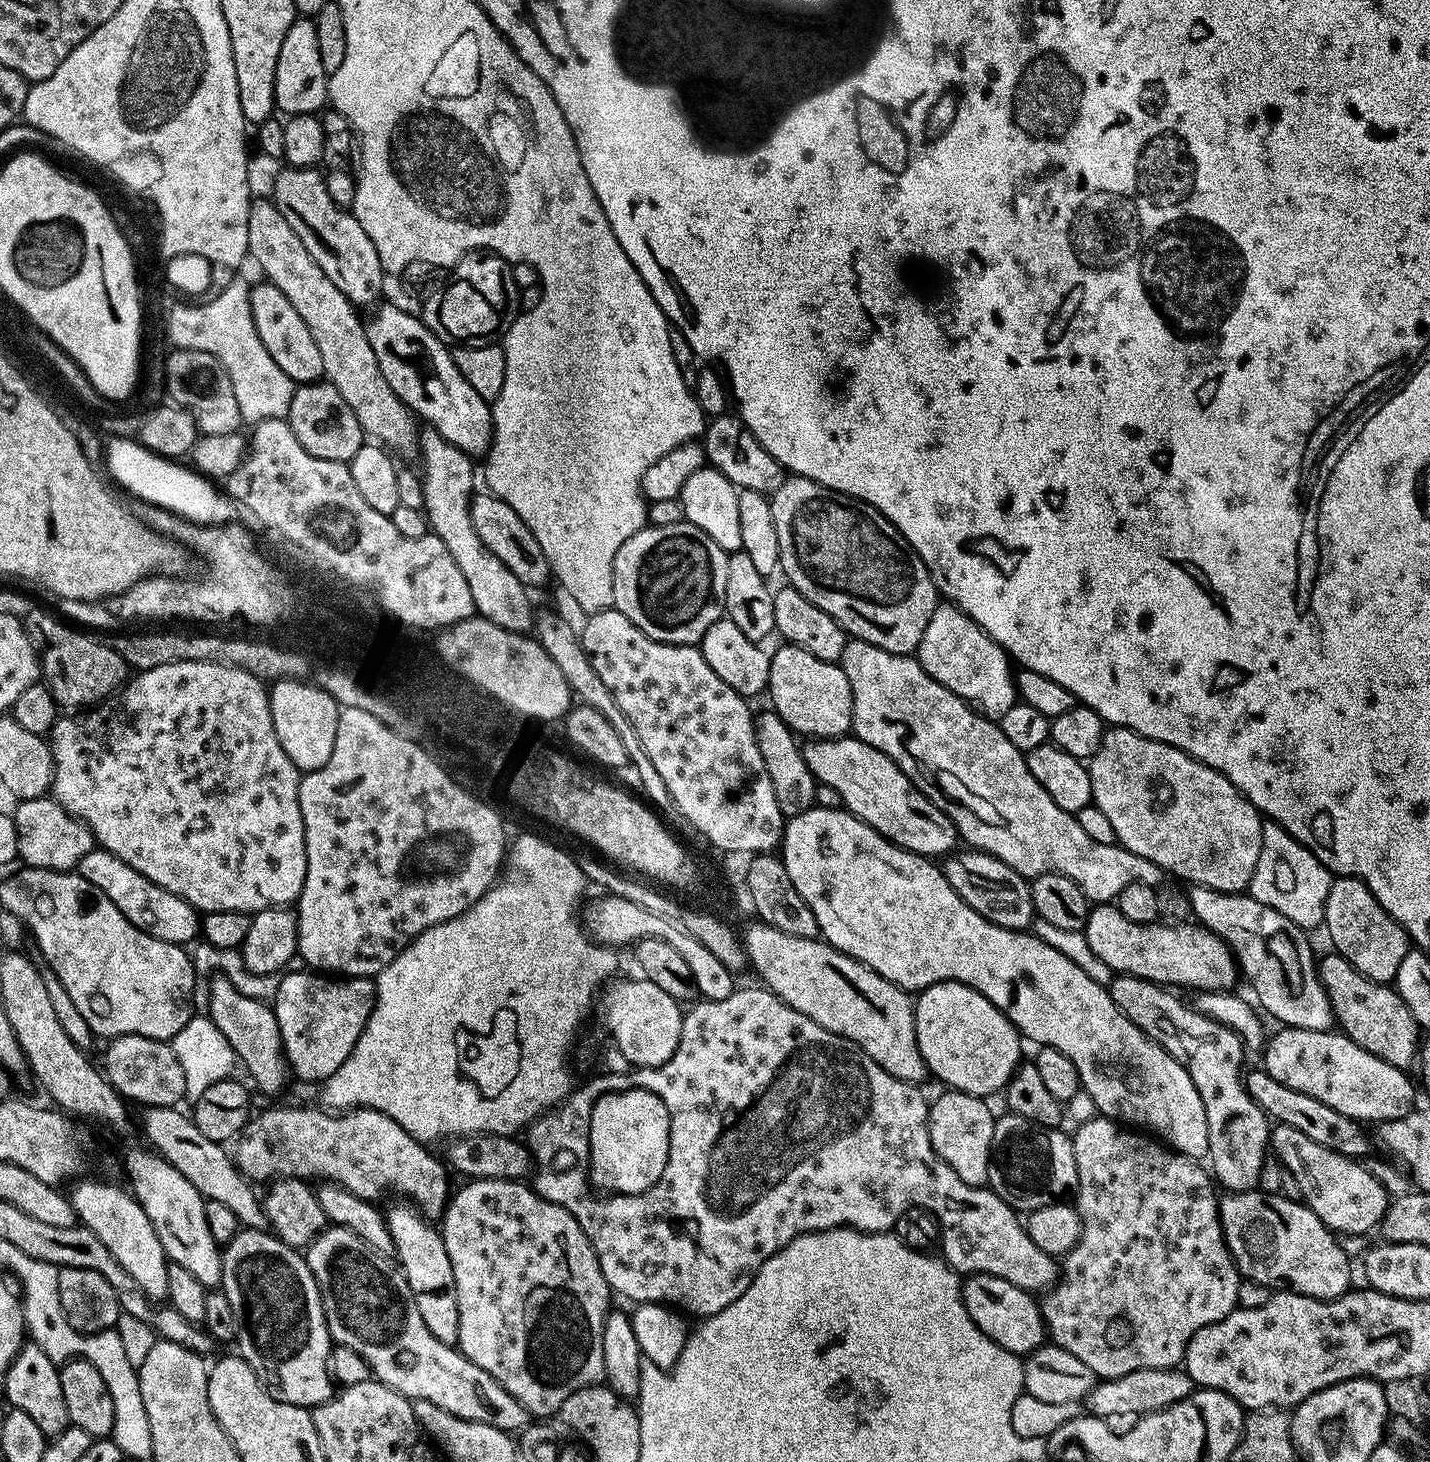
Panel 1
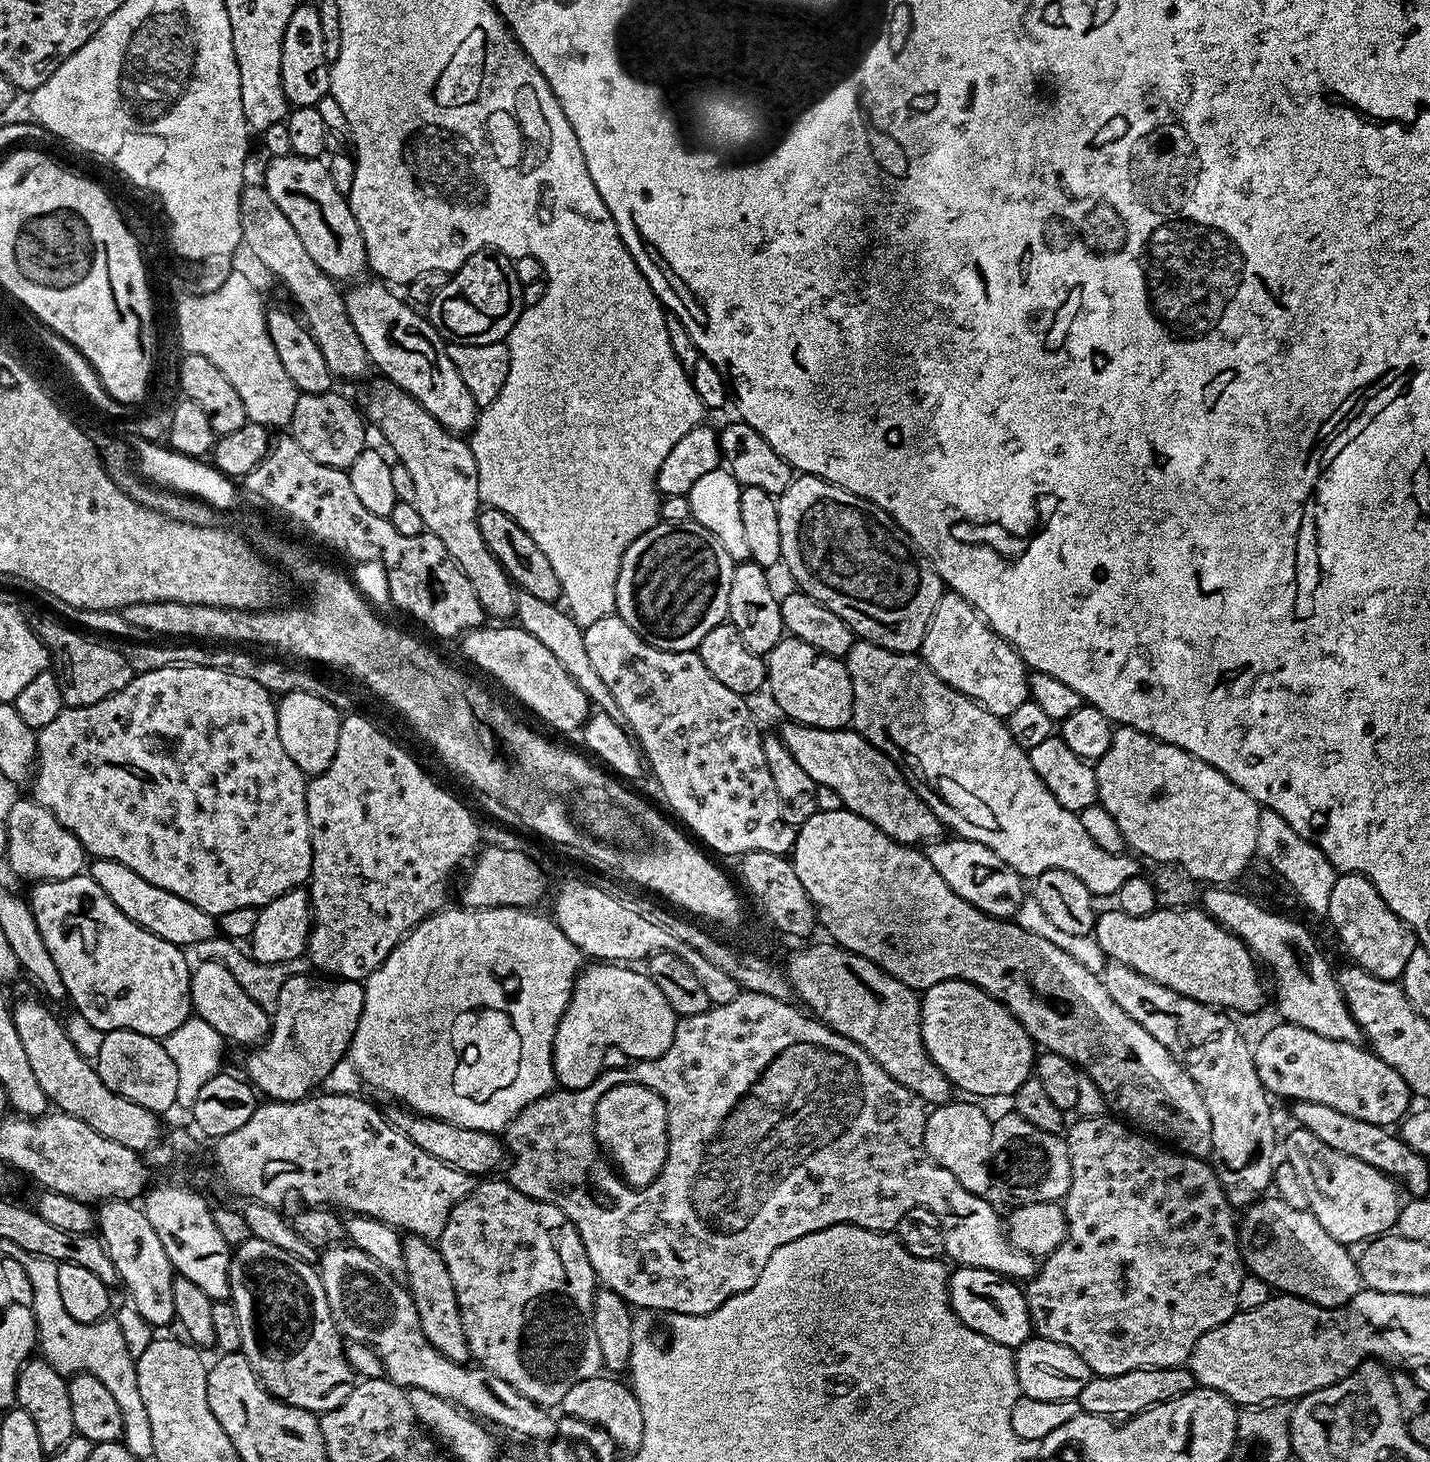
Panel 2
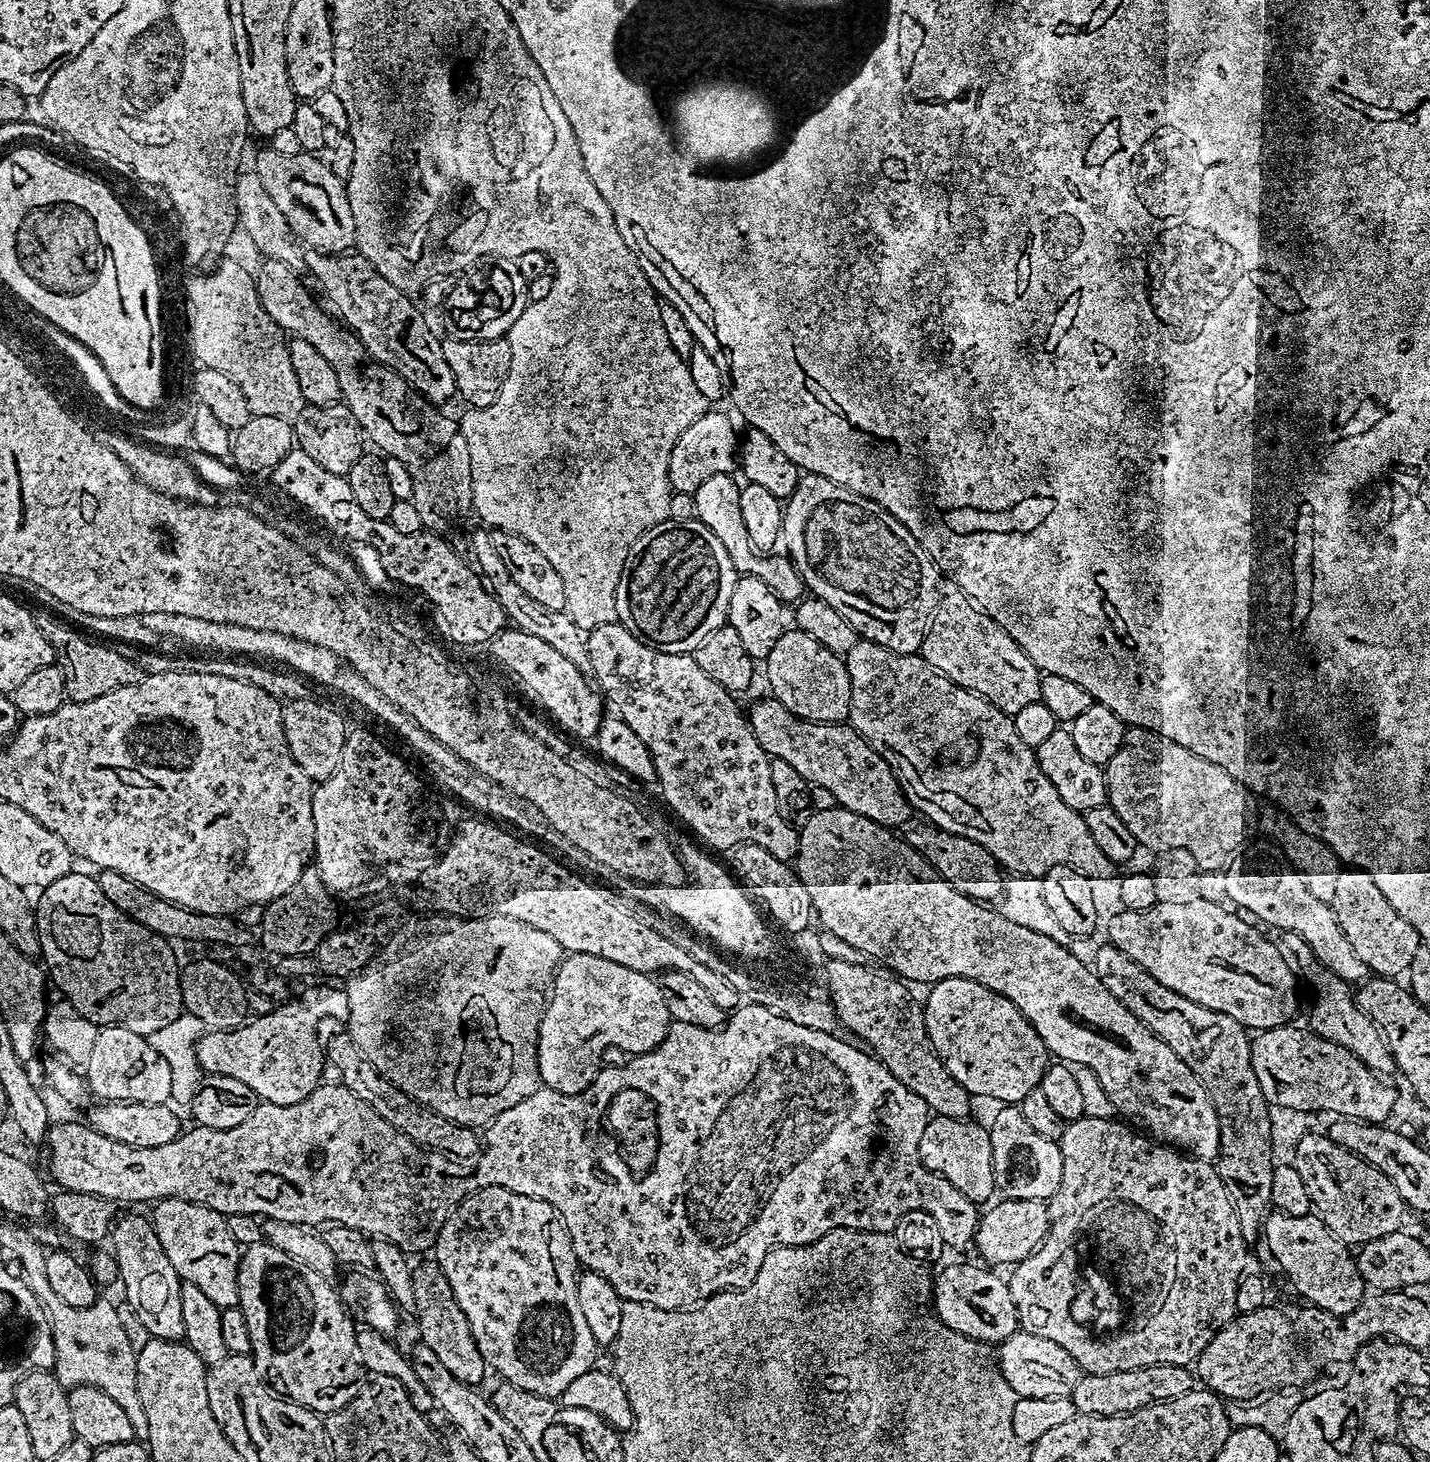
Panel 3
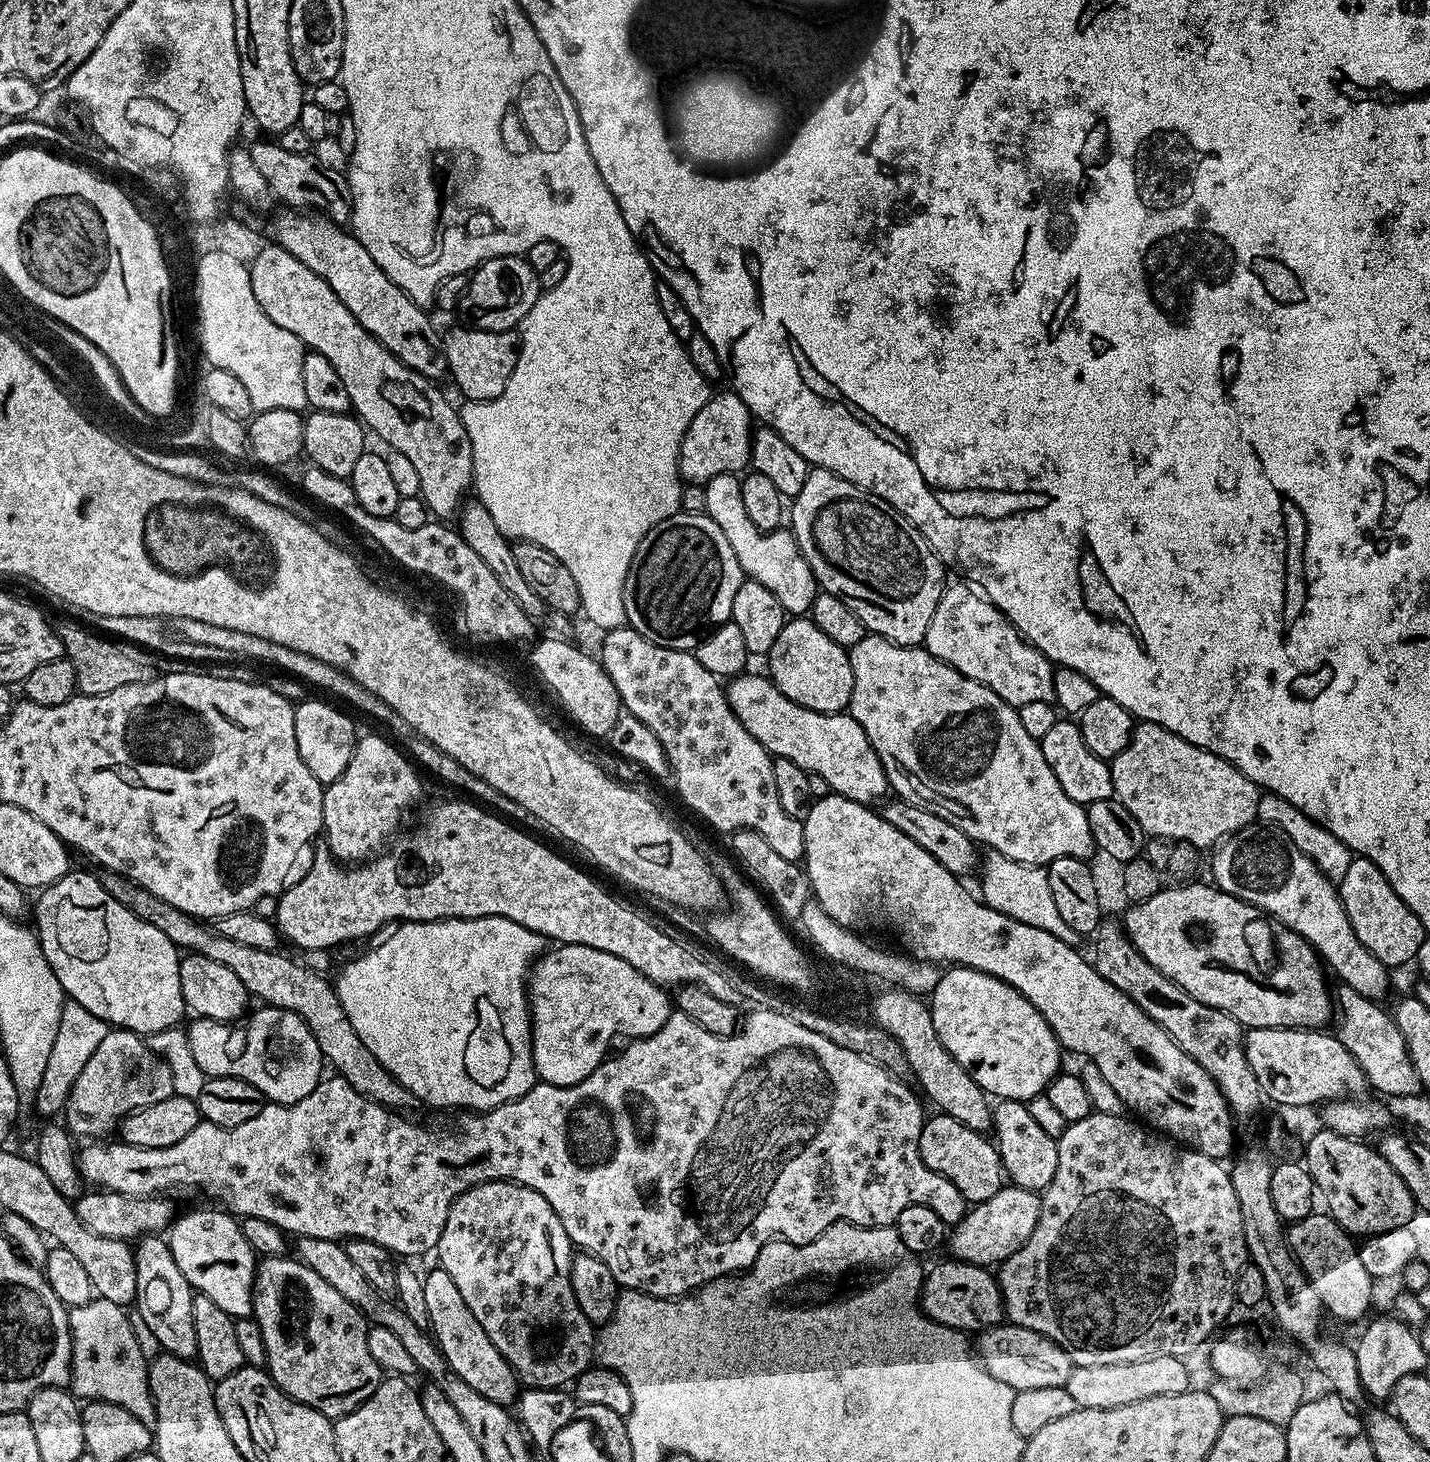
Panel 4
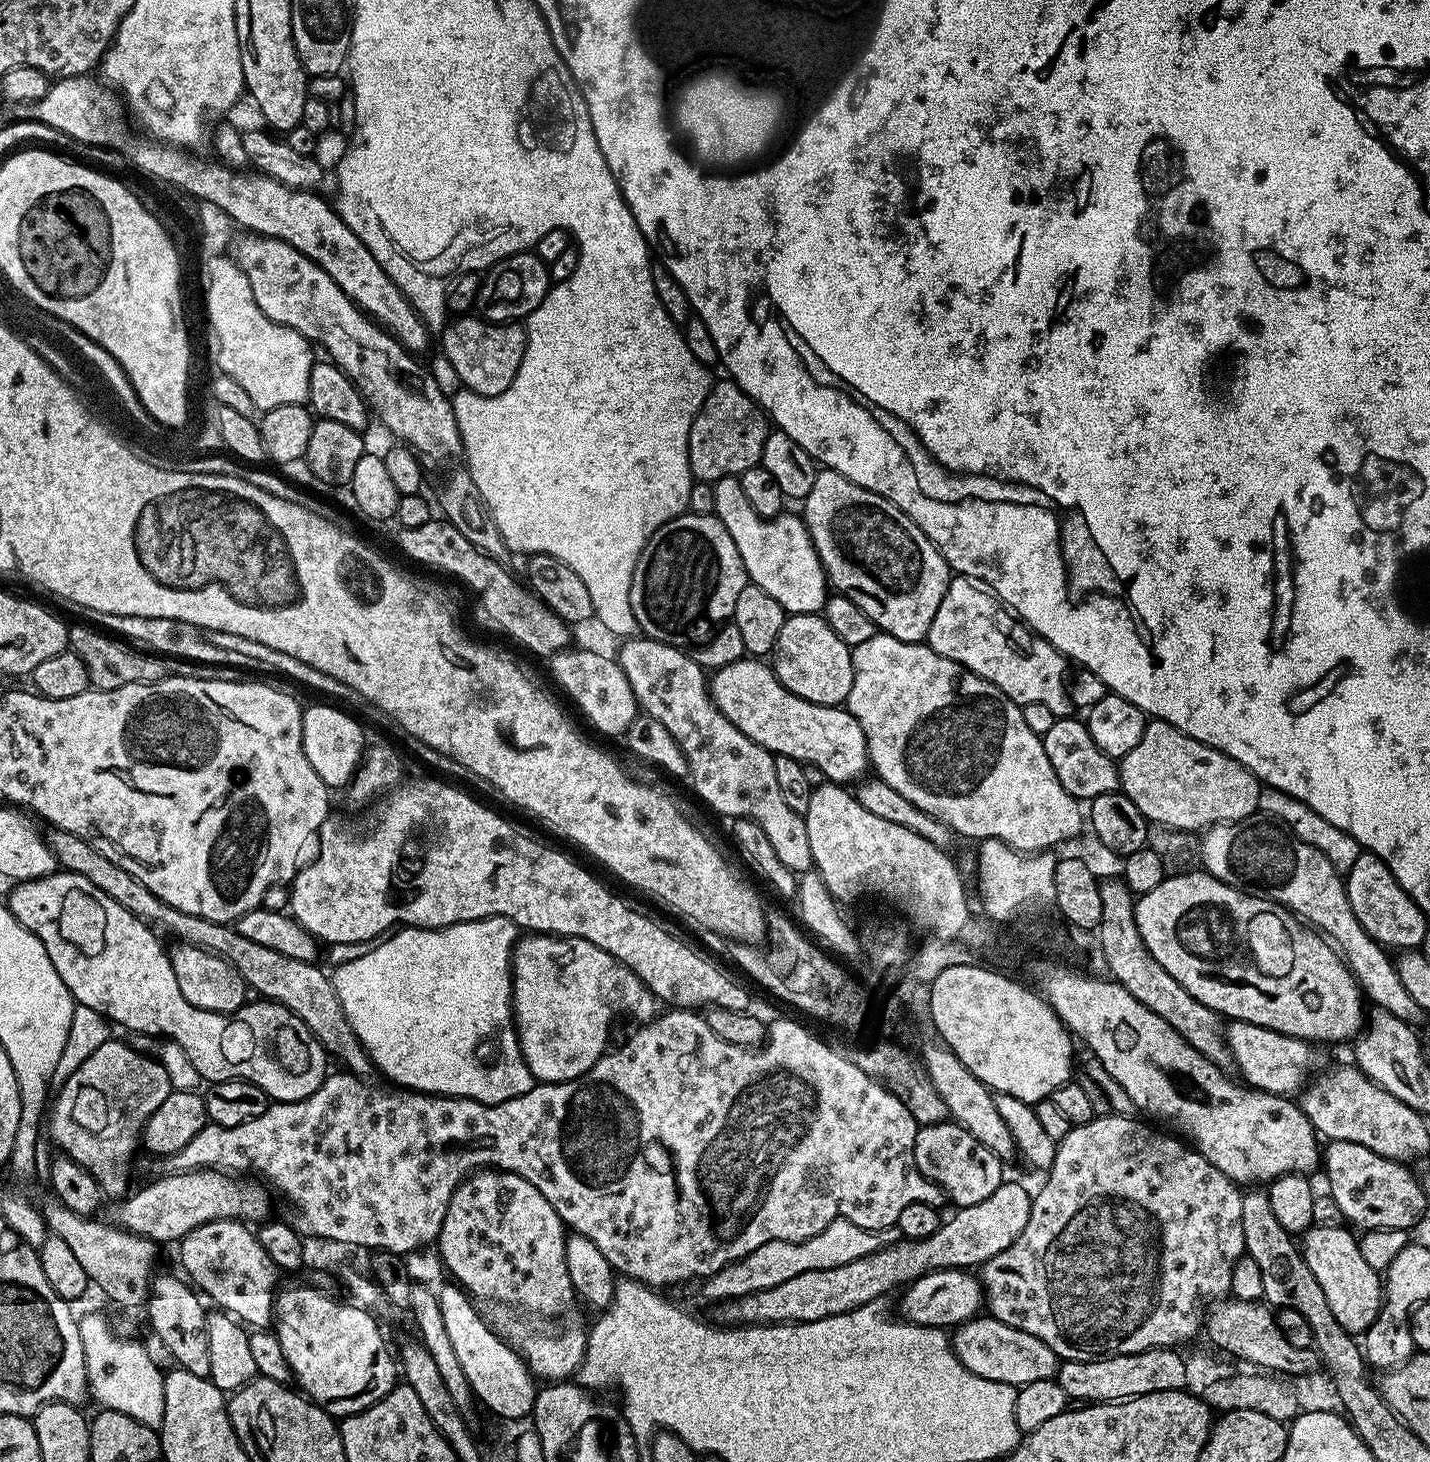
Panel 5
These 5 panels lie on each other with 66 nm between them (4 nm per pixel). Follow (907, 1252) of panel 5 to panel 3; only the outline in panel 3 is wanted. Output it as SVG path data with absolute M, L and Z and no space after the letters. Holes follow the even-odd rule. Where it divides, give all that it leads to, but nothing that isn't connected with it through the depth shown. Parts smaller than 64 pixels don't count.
M1008 1192L988 1201L979 1209L970 1230L972 1252L970 1259L985 1266L1008 1265L1018 1254L1029 1248L1044 1231L1044 1201L1039 1196L1023 1196L1017 1192Z

